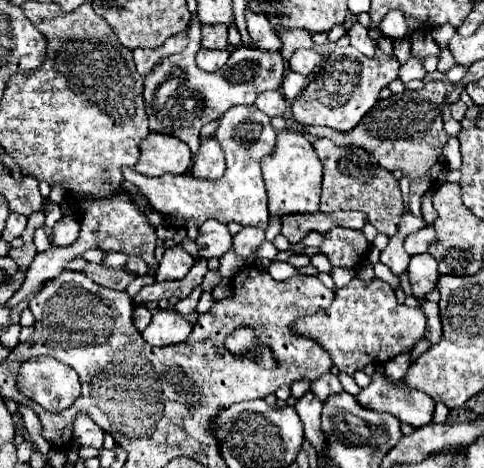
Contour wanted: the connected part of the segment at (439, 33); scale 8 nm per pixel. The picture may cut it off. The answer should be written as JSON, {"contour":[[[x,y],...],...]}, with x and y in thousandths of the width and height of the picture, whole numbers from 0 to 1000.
{"contour":[[[919,51],[919,56],[911,56],[907,64],[895,68],[895,85],[899,85],[899,94],[915,107],[915,103],[928,98],[928,85],[936,81],[936,73],[940,73],[940,60],[936,60],[932,51]]]}

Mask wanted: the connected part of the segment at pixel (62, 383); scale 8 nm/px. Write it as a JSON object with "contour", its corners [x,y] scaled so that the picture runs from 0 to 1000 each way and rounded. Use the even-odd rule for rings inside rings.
{"contour":[[[76,761],[43,778],[35,833],[101,880],[126,880],[167,842],[167,816],[159,795],[138,778],[114,765]]]}

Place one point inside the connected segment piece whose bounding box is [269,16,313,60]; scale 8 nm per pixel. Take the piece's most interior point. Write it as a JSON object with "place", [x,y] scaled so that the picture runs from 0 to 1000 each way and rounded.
{"place":[603,85]}

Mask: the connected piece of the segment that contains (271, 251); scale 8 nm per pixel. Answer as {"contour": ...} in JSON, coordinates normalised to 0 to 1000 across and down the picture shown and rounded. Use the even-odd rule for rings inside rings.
{"contour":[[[545,515],[531,534],[531,553],[566,556],[576,536],[564,526],[562,517]]]}

